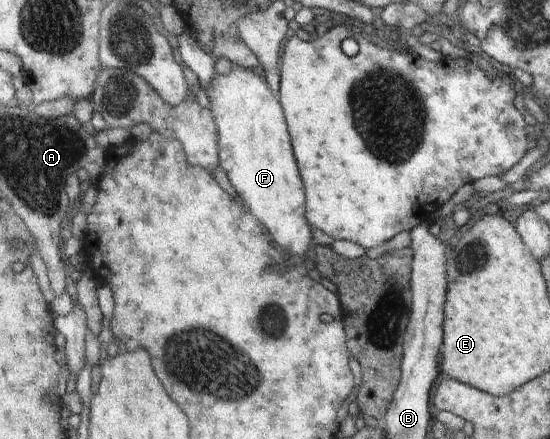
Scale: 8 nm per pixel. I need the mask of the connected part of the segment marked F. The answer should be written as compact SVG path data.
M233 64L233 69L228 75L215 73L216 78L207 94L212 104L210 110L214 114L215 123L219 129L219 164L238 196L248 206L248 210L256 214L256 218L260 218L260 222L264 222L268 230L272 230L272 238L276 238L276 242L280 242L284 250L298 256L298 260L302 262L306 258L308 248L314 249L316 244L312 239L310 230L312 226L306 222L306 183L300 174L299 163L295 159L282 103L276 100L276 95L273 94L267 82L264 82L258 74L250 72L250 68L244 69Z

